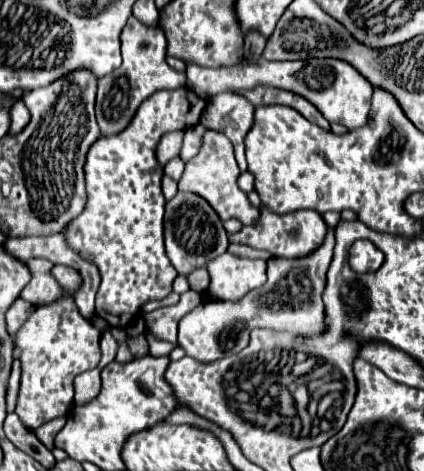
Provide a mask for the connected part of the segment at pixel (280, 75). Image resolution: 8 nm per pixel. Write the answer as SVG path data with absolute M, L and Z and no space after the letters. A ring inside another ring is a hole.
M310 58L310 60L298 60L298 62L270 62L270 60L242 60L236 66L230 68L204 68L194 62L186 62L186 76L188 76L188 88L194 90L200 98L208 100L210 96L216 96L226 90L242 90L242 88L254 88L260 84L272 84L282 90L296 92L310 100L326 118L328 122L344 124L348 130L360 128L368 122L368 110L370 110L370 98L372 98L372 86L358 70L354 70L348 62L334 60L334 58Z

